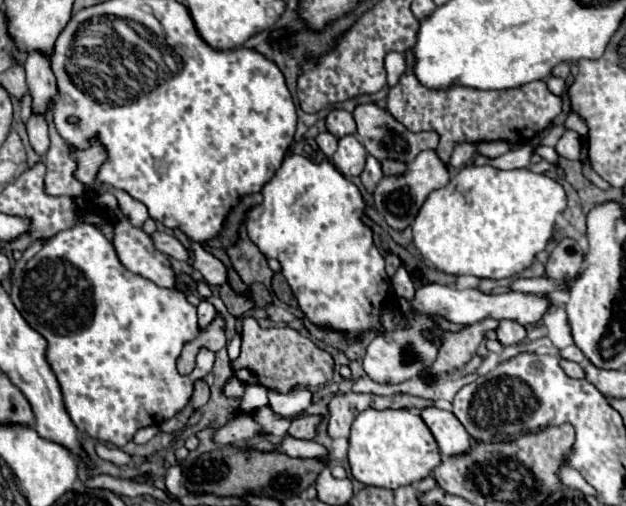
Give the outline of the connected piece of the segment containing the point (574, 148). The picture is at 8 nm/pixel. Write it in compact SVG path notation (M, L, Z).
M567 130L557 146L555 146L557 154L563 156L563 158L569 158L569 160L579 160L579 152L581 152L581 142L579 142L579 134L573 132L573 130Z

